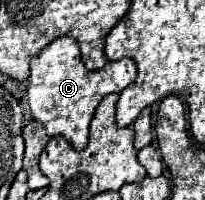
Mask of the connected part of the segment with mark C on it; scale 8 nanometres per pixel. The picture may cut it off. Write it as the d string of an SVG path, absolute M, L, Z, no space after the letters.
M58 38L48 44L30 64L28 102L36 122L40 122L50 136L64 136L74 150L84 150L88 144L88 128L94 112L104 96L120 94L132 80L136 80L136 64L132 58L108 62L102 70L90 72L80 56L80 48L70 38Z

